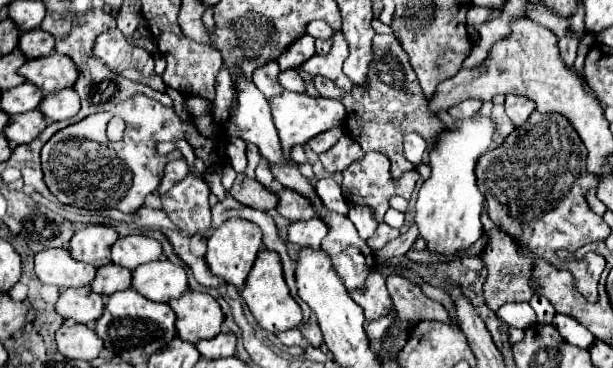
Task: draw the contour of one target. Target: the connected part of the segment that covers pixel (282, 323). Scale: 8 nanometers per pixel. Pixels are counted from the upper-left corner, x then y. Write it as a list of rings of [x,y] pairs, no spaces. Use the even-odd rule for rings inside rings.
[[[260,249],[258,259],[246,279],[246,287],[240,293],[246,305],[250,307],[250,313],[254,315],[256,323],[270,331],[270,333],[280,333],[286,329],[294,329],[302,323],[302,311],[300,305],[294,301],[294,297],[288,291],[288,285],[284,283],[284,269],[282,269],[282,259],[276,255],[276,251],[264,251]]]

